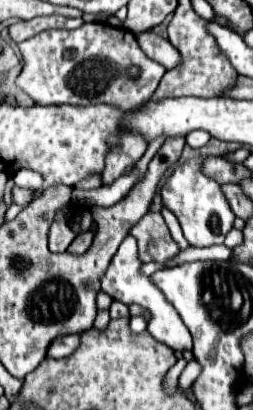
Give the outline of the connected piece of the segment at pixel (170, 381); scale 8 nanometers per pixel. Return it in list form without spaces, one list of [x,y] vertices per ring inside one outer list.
[[[179,358],[177,360],[177,364],[169,370],[165,376],[165,382],[163,386],[165,386],[165,390],[171,394],[171,392],[175,392],[178,386],[179,374],[183,372],[183,368],[187,366],[187,360],[185,358]]]

